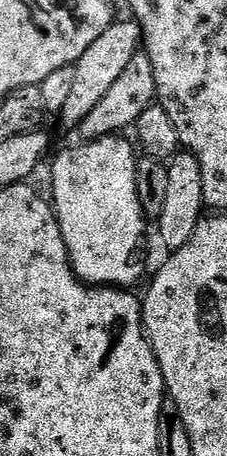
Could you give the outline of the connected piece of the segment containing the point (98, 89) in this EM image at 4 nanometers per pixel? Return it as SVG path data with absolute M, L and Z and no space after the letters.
M119 18L111 23L105 34L101 34L101 38L97 38L97 42L93 42L93 46L89 46L89 50L85 50L85 54L81 54L79 61L74 64L73 83L69 85L69 95L65 97L65 106L57 114L57 120L65 127L75 130L81 122L85 122L86 116L97 107L97 102L101 102L101 98L110 90L113 82L117 82L121 74L125 74L125 66L129 66L133 54L141 50L139 26L134 19L126 19Z

